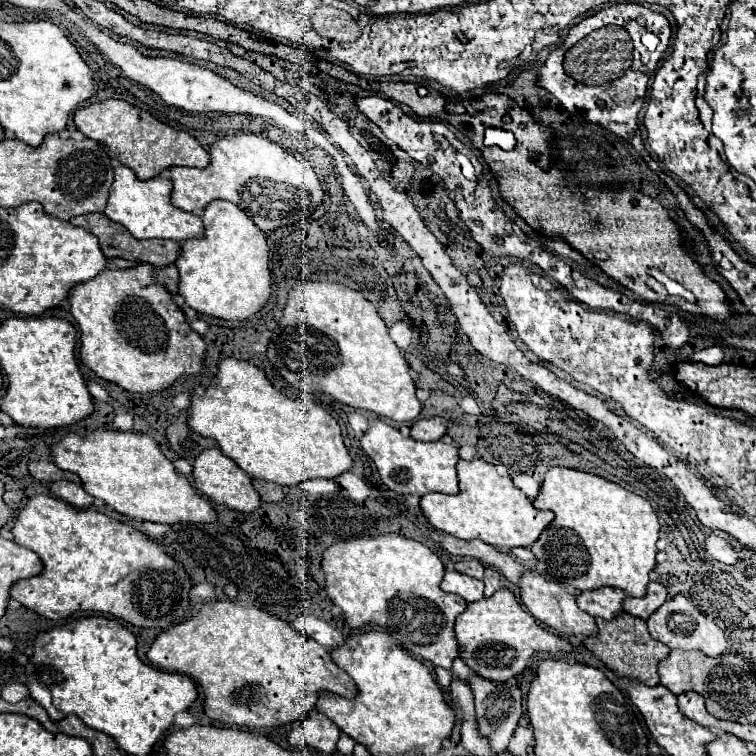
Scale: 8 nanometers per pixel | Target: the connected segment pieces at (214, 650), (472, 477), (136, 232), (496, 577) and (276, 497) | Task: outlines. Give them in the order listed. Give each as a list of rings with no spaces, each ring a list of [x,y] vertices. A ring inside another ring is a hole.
[[[232,601],[206,603],[202,611],[188,621],[162,631],[148,649],[148,659],[164,671],[176,671],[196,681],[204,695],[206,715],[238,727],[276,727],[304,719],[316,707],[322,691],[330,691],[346,699],[352,699],[358,693],[354,679],[332,661],[326,647],[258,607],[244,609]]]
[[[484,459],[458,461],[460,493],[442,495],[428,493],[420,499],[420,507],[426,519],[440,531],[450,533],[458,539],[482,539],[488,545],[510,551],[514,547],[530,547],[540,537],[540,533],[554,519],[552,511],[540,511],[532,501],[512,483],[508,475],[500,475],[496,467],[488,465]]]
[[[116,167],[116,177],[110,187],[110,197],[104,215],[114,223],[124,225],[136,239],[172,239],[186,241],[192,237],[204,237],[204,223],[198,215],[180,211],[170,203],[172,181],[168,177],[154,177],[140,181],[132,169]]]
[[[486,567],[486,575],[484,575],[484,583],[486,583],[486,591],[484,595],[494,595],[498,589],[502,589],[504,581],[502,575],[494,569],[494,567]]]
[[[254,479],[252,483],[254,483],[256,491],[260,493],[262,501],[272,501],[272,503],[276,503],[276,501],[282,501],[282,499],[284,499],[284,491],[282,491],[280,485],[270,483],[270,481],[258,481],[258,479]]]

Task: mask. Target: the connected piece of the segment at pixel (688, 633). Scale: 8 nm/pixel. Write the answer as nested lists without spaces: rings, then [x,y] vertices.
[[[684,595],[670,597],[656,613],[652,613],[648,619],[648,631],[650,631],[652,639],[662,641],[670,649],[698,649],[698,651],[706,653],[708,657],[718,657],[728,647],[726,635],[716,625],[716,621],[706,617],[702,611],[698,611],[698,607]]]

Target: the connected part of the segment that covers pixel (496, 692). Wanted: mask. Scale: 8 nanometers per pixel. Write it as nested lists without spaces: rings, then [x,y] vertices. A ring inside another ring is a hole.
[[[456,659],[452,665],[452,673],[456,677],[460,677],[462,681],[468,681],[468,685],[474,691],[474,701],[476,701],[476,717],[478,717],[478,729],[482,735],[486,735],[490,739],[490,745],[494,751],[504,751],[508,747],[508,741],[514,733],[514,727],[518,725],[522,711],[524,711],[524,699],[522,699],[522,691],[516,685],[516,681],[506,681],[506,683],[494,683],[488,681],[484,677],[480,677],[478,673],[472,673],[472,669],[468,669],[468,665],[464,665],[462,659]]]

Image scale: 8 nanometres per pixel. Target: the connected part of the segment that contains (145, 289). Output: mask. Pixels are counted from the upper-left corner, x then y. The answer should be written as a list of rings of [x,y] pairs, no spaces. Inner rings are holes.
[[[140,263],[130,269],[106,269],[92,281],[76,285],[68,301],[72,307],[70,311],[80,327],[80,359],[96,373],[96,377],[134,393],[162,393],[176,385],[184,375],[202,373],[206,343],[196,331],[192,331],[172,295],[154,281],[152,265]]]

